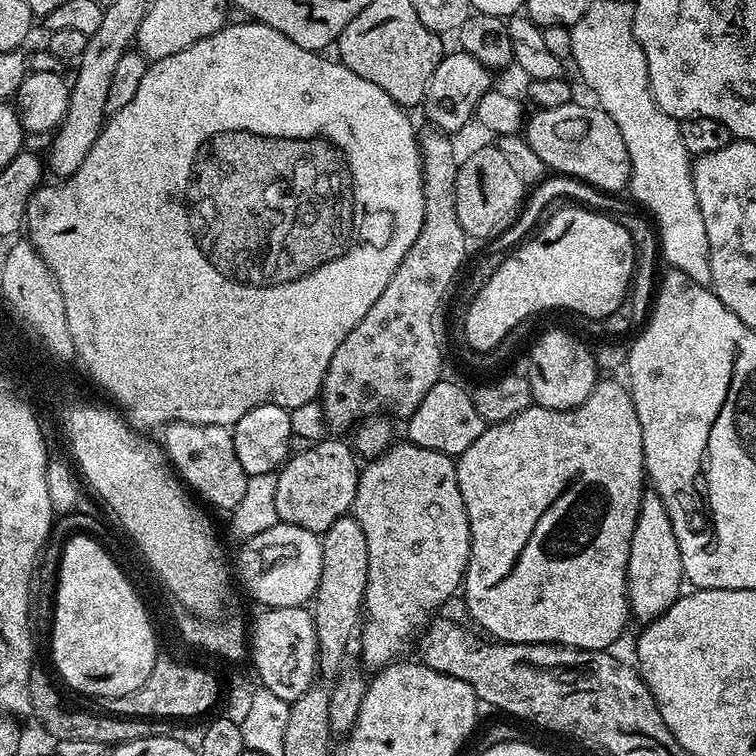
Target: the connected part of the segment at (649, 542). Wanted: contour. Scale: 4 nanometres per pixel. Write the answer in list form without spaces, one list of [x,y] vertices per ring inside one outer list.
[[[655,490],[645,491],[638,510],[638,522],[634,522],[634,534],[630,538],[628,606],[631,615],[641,622],[655,620],[679,599],[685,584],[682,554],[678,554],[678,538],[674,538],[670,514],[666,514],[666,506]]]

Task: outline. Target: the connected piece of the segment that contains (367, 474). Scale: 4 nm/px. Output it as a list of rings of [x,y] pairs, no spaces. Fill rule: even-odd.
[[[411,442],[393,443],[381,456],[369,459],[361,467],[358,478],[358,490],[354,494],[351,515],[356,517],[358,526],[362,526],[362,534],[366,534],[366,550],[370,554],[368,563],[368,581],[366,582],[366,594],[364,595],[364,610],[362,613],[362,627],[358,632],[358,644],[360,640],[360,656],[364,659],[365,669],[379,670],[387,664],[399,661],[400,656],[408,647],[417,643],[418,637],[428,627],[429,618],[435,617],[436,612],[452,595],[461,591],[464,583],[464,572],[468,568],[470,558],[470,522],[466,518],[466,506],[462,502],[462,490],[458,490],[458,474],[456,473],[456,460],[453,457],[442,454],[438,450],[426,450],[422,446]]]

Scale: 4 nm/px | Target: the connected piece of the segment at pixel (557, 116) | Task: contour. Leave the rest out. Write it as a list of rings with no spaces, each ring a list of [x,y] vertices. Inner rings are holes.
[[[573,102],[571,104],[563,104],[562,106],[554,106],[553,108],[536,108],[535,111],[533,111],[533,116],[531,113],[526,120],[526,139],[528,145],[534,150],[534,154],[538,154],[538,158],[542,158],[544,165],[551,169],[553,173],[563,174],[567,177],[572,177],[575,180],[584,181],[605,194],[620,194],[620,191],[625,191],[625,189],[628,188],[628,180],[632,176],[630,154],[626,150],[626,142],[622,142],[622,134],[618,134],[618,126],[614,126],[614,118],[610,118],[610,114],[606,114],[599,106],[591,107],[592,108],[587,108],[584,104]]]

